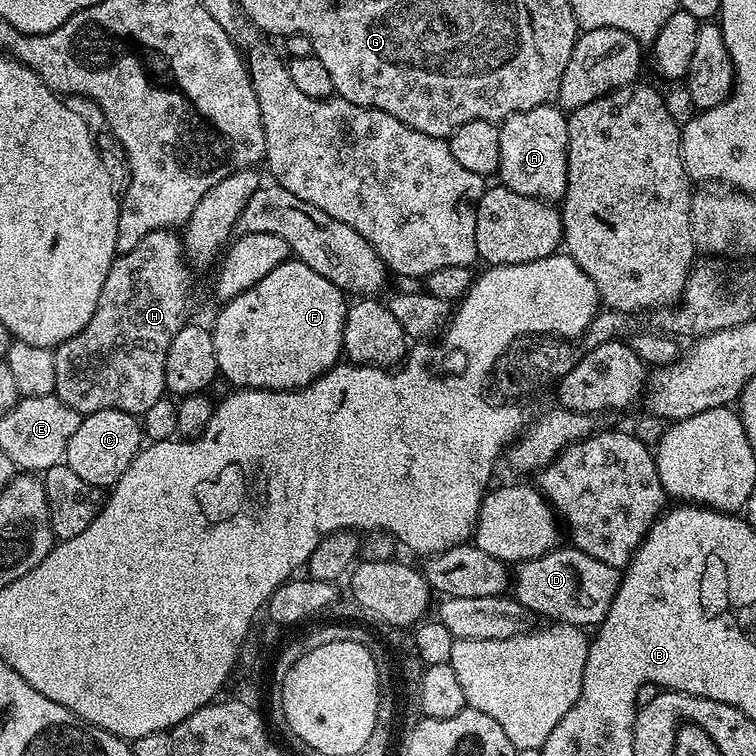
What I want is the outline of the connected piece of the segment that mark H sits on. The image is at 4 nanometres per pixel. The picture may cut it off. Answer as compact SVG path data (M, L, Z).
M167 228L146 234L146 238L142 238L142 242L138 242L138 246L134 246L134 250L119 253L116 259L112 261L110 274L106 274L106 282L102 285L102 294L98 294L98 306L94 306L94 314L90 314L90 322L86 322L86 326L82 326L78 335L62 342L53 351L54 386L56 387L54 395L66 406L70 406L81 414L97 412L98 410L122 410L137 418L143 417L144 412L150 410L150 406L165 399L166 350L170 350L170 342L174 342L174 334L178 334L178 330L182 330L182 326L189 323L188 307L192 304L192 275L194 272L184 255L181 237L175 231Z

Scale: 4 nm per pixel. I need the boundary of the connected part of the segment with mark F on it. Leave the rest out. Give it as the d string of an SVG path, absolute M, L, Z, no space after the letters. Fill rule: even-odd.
M289 258L262 282L227 301L211 325L219 375L237 389L291 392L335 368L344 351L345 293L301 260Z

